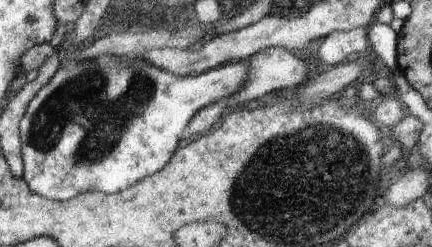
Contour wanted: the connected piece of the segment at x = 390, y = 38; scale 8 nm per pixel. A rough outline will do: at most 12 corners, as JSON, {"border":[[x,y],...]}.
{"border":[[388,24],[366,28],[370,51],[397,69],[398,34]]}

